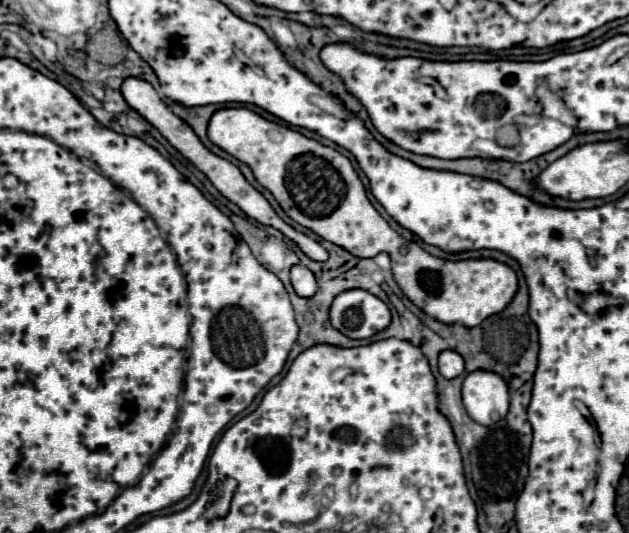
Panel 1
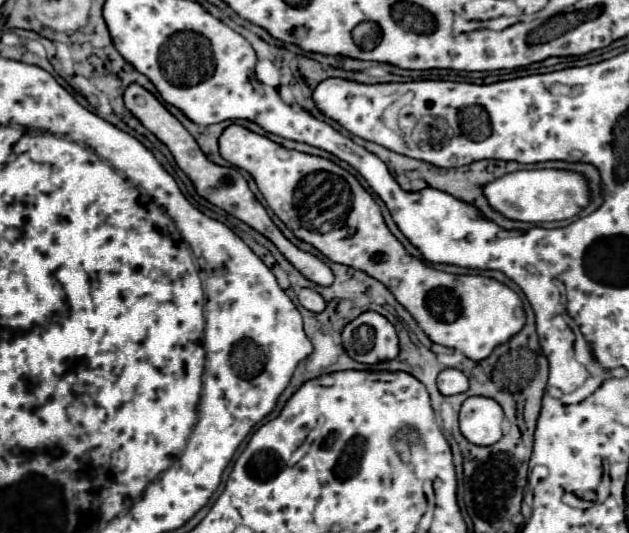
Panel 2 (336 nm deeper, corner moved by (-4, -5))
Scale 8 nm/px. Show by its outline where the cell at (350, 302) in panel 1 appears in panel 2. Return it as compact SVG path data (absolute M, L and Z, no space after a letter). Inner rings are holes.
M363 312L351 320L343 328L343 346L353 360L363 364L391 360L399 354L393 324L377 312Z

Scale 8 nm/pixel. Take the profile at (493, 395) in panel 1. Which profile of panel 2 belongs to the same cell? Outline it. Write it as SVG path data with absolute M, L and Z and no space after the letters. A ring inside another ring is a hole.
M469 396L459 414L461 434L477 446L491 446L501 438L503 408L493 398Z

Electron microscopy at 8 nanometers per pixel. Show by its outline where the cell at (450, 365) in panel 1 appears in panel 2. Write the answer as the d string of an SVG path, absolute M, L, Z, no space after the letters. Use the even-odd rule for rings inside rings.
M445 368L441 370L439 378L437 378L437 386L441 390L441 394L445 396L453 396L453 394L461 394L467 390L469 382L467 382L467 376L457 370L457 368Z

